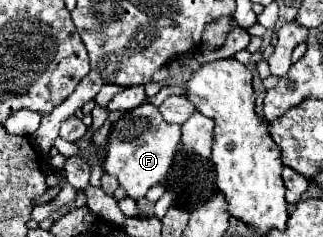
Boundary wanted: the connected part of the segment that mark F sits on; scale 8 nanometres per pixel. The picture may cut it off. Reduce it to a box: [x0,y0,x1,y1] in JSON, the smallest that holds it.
[103,103,181,199]

